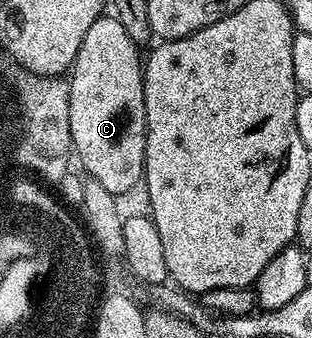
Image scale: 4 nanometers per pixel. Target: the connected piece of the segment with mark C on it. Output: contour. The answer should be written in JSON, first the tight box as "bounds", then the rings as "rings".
{"bounds":[69,16,147,196],"rings":[[[101,16],[89,24],[85,40],[75,57],[75,65],[69,71],[69,132],[74,157],[79,157],[86,177],[101,184],[105,192],[124,196],[135,185],[143,182],[143,161],[147,147],[147,109],[143,95],[143,67],[140,47],[125,32],[119,19],[114,16]]]}

